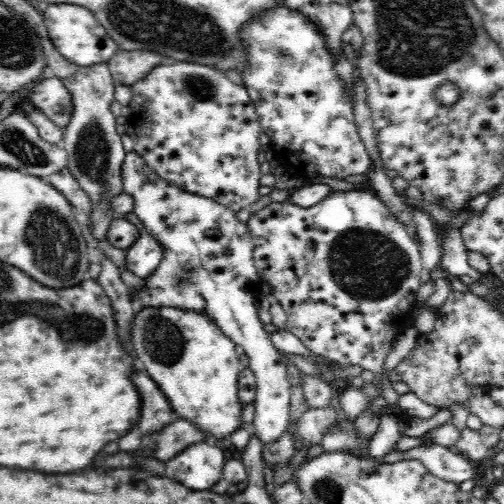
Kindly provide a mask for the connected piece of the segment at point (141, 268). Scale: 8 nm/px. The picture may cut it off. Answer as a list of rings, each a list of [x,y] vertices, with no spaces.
[[[140,236],[128,250],[124,256],[124,270],[130,270],[134,276],[138,278],[146,278],[150,276],[156,266],[162,260],[162,252],[164,248],[150,236]]]

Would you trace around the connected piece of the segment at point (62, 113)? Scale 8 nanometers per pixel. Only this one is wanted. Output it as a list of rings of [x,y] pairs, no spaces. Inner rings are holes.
[[[40,80],[34,84],[34,88],[30,88],[26,92],[26,100],[28,104],[32,104],[34,108],[42,110],[42,114],[46,118],[50,118],[56,126],[60,126],[62,130],[70,124],[72,118],[72,96],[66,90],[66,86],[58,80]]]

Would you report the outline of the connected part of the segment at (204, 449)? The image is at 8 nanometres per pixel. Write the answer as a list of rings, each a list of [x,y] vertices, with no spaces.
[[[204,440],[190,444],[182,452],[178,452],[178,456],[168,460],[164,476],[194,492],[206,492],[218,480],[222,480],[224,464],[226,454]]]

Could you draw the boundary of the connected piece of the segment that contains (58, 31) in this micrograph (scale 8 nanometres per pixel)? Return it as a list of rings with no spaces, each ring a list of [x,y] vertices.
[[[50,4],[44,10],[44,24],[58,54],[62,54],[72,64],[78,64],[78,66],[102,64],[102,62],[108,62],[118,50],[118,44],[106,36],[104,28],[86,8],[72,6],[72,4]]]

